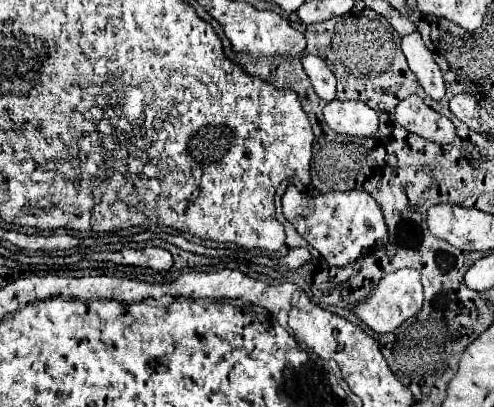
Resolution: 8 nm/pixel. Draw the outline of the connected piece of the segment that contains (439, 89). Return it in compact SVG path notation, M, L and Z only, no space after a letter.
M412 32L402 38L402 52L408 60L408 68L424 88L424 92L432 100L442 100L444 98L444 78L434 62L434 56L426 52L426 46L420 38L420 32Z

